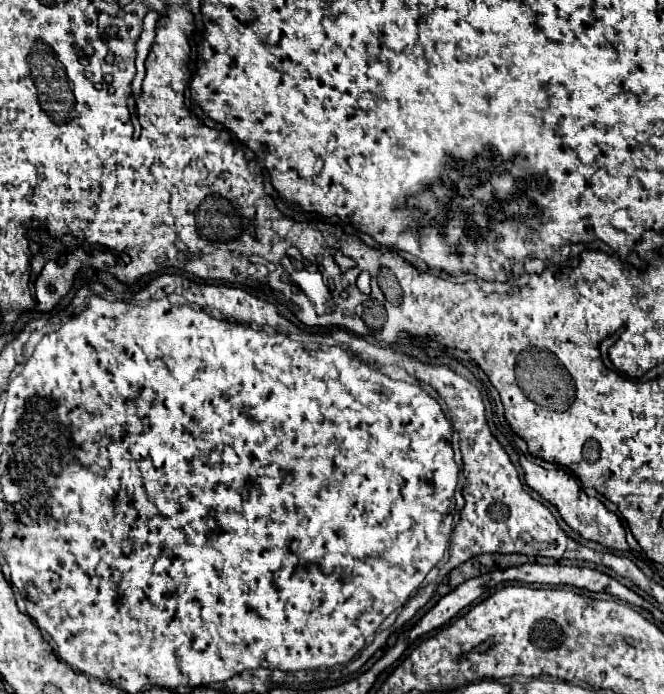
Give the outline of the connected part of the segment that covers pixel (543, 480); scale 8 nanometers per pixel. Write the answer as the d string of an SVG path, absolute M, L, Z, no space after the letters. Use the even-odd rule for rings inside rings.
M524 455L520 457L520 465L524 469L524 479L528 483L528 487L532 487L536 493L540 493L546 501L550 501L552 505L556 505L556 509L560 511L562 519L574 529L578 531L582 537L592 539L604 547L616 549L616 551L626 551L628 543L626 543L626 529L622 527L622 521L618 519L616 513L612 513L610 509L606 509L606 505L594 497L588 497L584 493L584 489L580 489L580 485L576 483L576 479L566 473L560 467L552 467L552 469L544 469L536 463L530 463Z

